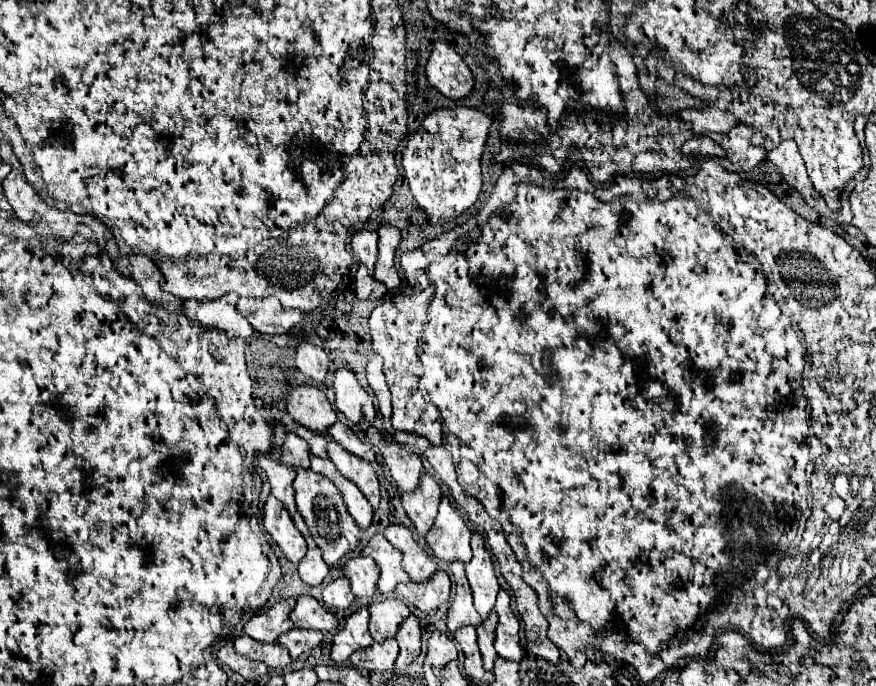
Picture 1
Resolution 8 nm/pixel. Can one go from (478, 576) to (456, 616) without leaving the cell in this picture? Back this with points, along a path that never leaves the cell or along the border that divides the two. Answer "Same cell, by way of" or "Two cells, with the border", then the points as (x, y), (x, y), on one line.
Two cells, with the border (465, 564), (466, 576), (469, 580), (469, 585), (473, 594), (474, 608), (477, 609), (479, 615), (481, 615), (481, 617), (484, 620)

